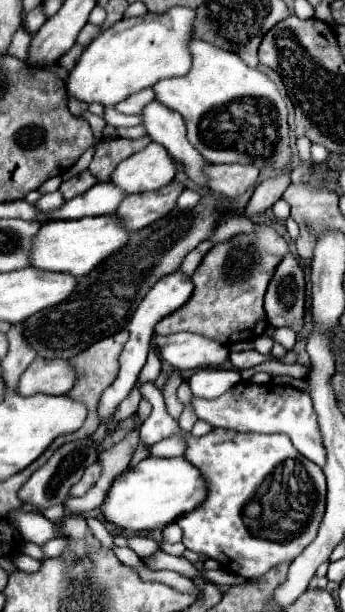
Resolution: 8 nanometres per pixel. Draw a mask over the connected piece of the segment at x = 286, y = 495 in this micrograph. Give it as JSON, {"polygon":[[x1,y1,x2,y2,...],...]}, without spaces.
{"polygon":[[224,428,200,438,182,434,188,444,184,458,198,466,208,482,206,502,178,518,188,550,204,552,226,572,260,578,270,568,292,562,316,538,326,508,326,478,320,466,296,452,288,436]]}

